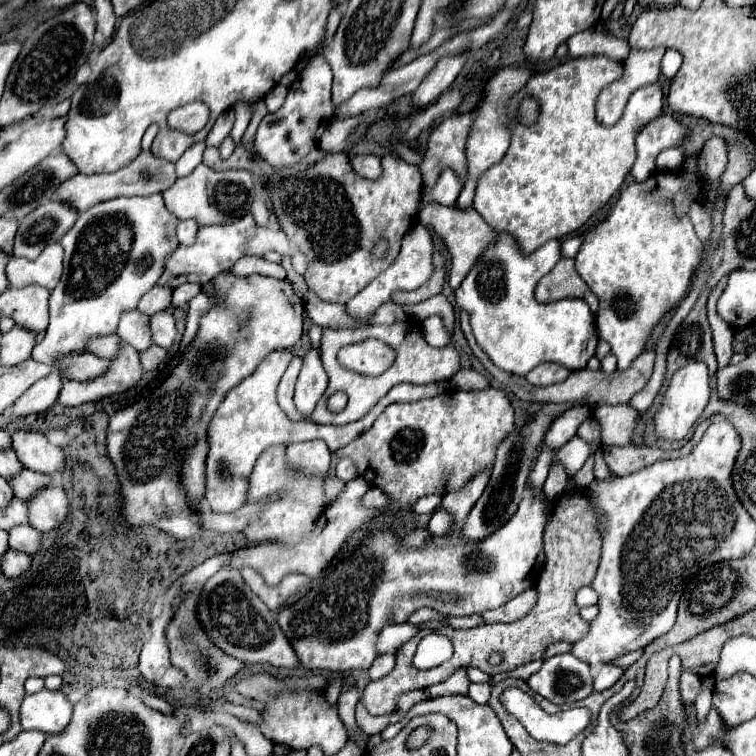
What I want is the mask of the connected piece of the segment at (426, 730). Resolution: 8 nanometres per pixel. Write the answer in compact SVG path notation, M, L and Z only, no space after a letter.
M421 726L415 729L407 740L407 747L409 749L420 748L428 739L431 734L431 729L427 726Z

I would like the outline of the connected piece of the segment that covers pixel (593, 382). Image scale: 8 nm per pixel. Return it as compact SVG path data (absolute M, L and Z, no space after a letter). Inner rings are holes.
M461 311L461 329L463 329L463 333L465 333L465 339L467 339L467 343L469 343L471 351L473 351L473 355L483 363L485 371L491 373L499 383L503 383L505 387L509 387L519 399L529 401L529 403L549 403L549 401L551 401L551 403L573 403L573 401L581 401L581 399L587 399L591 407L605 405L605 403L629 403L629 399L633 397L633 393L639 393L639 391L645 387L645 383L649 381L651 373L653 373L655 351L649 349L649 351L641 353L641 355L631 363L631 367L625 369L625 371L615 371L615 373L607 375L607 373L601 371L601 369L599 369L599 371L581 369L581 371L573 371L573 373L567 377L567 381L563 381L563 383L549 385L549 387L535 387L535 385L527 383L525 377L509 375L509 373L497 369L497 367L491 363L491 359L489 359L489 357L483 353L483 349L475 343L475 337L473 337L473 333L471 333L471 327L469 327L469 315L467 315L465 311Z

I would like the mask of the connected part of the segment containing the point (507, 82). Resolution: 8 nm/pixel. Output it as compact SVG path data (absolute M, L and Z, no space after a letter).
M509 65L509 67L501 67L487 83L485 89L485 97L481 101L481 111L477 113L475 119L475 127L471 129L469 141L467 141L467 161L469 161L469 181L463 185L461 193L459 193L459 201L455 203L455 207L459 209L467 209L473 205L473 193L475 193L475 181L485 169L489 169L495 163L501 163L501 159L505 157L507 149L509 149L509 139L511 133L507 129L507 117L505 117L505 101L507 97L511 97L511 93L515 93L517 89L523 87L523 83L527 83L527 79L533 75L533 71L525 65Z

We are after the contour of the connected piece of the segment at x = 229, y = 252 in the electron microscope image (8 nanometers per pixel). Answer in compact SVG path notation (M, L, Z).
M251 213L243 215L239 221L233 221L231 225L211 225L211 227L201 227L197 233L197 241L191 247L179 245L179 249L167 259L165 271L157 285L167 285L167 287L179 287L183 283L197 283L205 285L211 281L221 271L227 271L235 265L237 259L243 255L257 255L261 257L267 251L279 251L279 253L291 253L291 243L282 231L271 231L267 227L257 227L255 219Z

